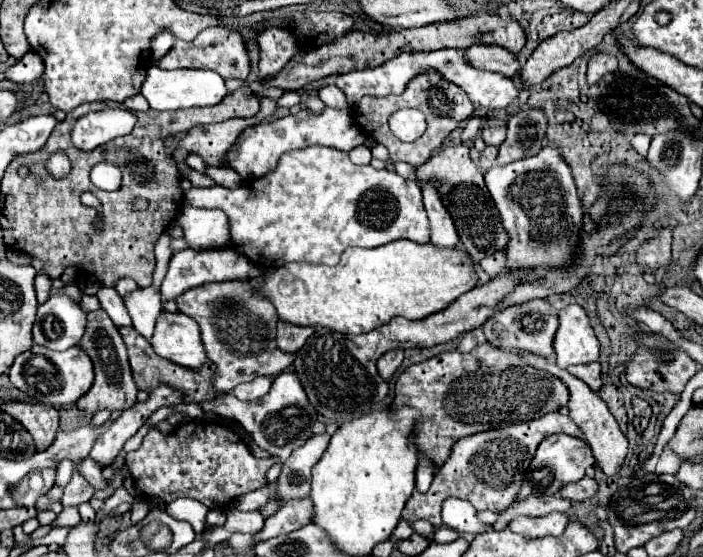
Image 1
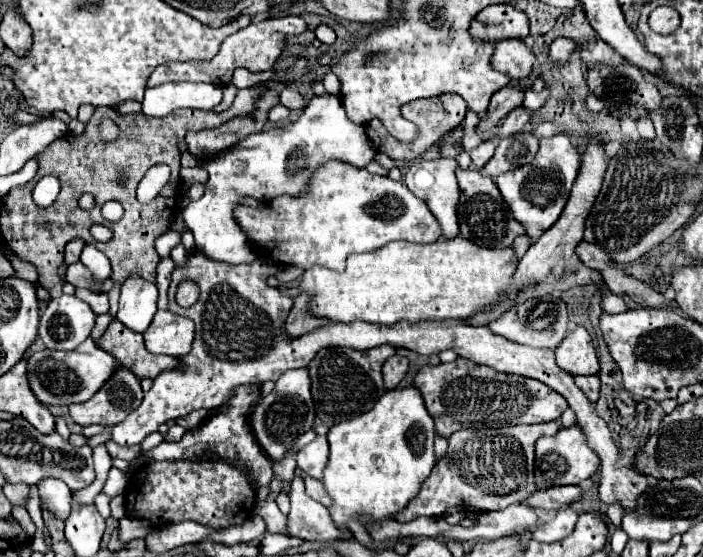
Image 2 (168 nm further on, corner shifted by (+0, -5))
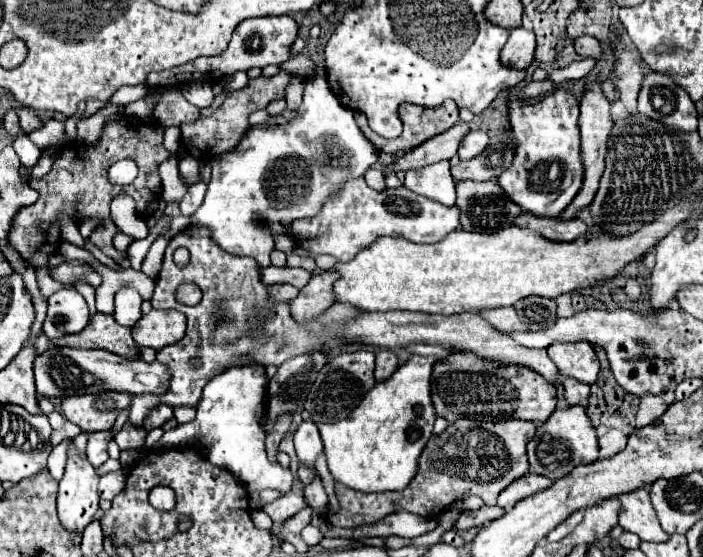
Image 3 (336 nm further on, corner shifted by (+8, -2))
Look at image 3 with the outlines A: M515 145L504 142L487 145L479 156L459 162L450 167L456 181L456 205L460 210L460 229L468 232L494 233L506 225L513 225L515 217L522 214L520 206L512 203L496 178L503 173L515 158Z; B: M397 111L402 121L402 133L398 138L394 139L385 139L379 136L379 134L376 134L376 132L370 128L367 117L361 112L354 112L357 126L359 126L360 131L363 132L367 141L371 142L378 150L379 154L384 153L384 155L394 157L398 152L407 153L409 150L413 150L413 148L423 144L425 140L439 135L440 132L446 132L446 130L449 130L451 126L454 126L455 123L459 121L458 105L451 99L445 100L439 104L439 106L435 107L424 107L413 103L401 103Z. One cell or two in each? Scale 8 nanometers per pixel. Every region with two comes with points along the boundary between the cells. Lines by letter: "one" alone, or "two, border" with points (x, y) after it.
A: two, border (495, 180), (460, 179), (456, 181)
B: one

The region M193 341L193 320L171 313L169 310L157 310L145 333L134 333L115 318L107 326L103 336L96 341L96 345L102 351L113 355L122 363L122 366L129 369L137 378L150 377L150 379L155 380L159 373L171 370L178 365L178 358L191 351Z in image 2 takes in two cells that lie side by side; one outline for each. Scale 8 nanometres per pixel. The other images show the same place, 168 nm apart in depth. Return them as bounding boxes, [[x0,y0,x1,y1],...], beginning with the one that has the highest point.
[[142,310,193,358],[96,318,178,380]]

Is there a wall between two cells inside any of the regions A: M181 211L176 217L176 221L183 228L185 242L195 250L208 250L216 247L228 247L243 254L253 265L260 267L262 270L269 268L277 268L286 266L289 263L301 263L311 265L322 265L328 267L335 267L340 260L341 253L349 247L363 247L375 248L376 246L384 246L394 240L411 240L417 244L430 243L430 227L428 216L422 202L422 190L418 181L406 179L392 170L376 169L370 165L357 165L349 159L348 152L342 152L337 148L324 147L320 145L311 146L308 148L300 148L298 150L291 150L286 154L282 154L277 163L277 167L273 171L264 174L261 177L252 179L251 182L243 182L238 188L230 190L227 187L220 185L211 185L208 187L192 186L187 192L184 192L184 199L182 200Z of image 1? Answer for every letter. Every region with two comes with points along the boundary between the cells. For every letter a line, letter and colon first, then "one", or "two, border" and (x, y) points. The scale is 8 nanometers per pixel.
A: two, border (183, 203), (185, 202), (195, 207), (220, 209), (226, 215), (228, 221), (229, 245)

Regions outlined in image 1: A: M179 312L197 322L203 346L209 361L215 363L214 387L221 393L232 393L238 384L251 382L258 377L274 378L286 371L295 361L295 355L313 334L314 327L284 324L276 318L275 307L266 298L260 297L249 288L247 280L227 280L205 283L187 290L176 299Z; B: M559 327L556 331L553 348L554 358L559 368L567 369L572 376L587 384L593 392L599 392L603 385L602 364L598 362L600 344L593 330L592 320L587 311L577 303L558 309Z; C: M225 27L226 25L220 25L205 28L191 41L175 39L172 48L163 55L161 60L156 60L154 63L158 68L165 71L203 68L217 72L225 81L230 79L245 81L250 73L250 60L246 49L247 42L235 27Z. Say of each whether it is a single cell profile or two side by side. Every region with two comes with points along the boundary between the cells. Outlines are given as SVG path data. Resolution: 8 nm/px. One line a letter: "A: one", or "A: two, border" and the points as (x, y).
A: two, border (278, 321), (275, 327), (275, 344), (282, 351), (293, 354)
B: two, border (597, 361), (575, 363), (566, 368)
C: one

